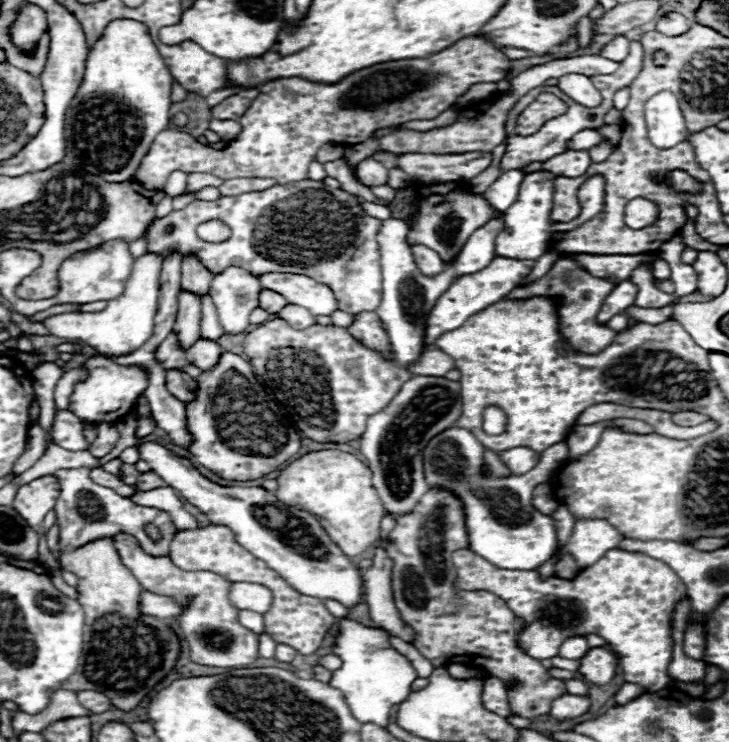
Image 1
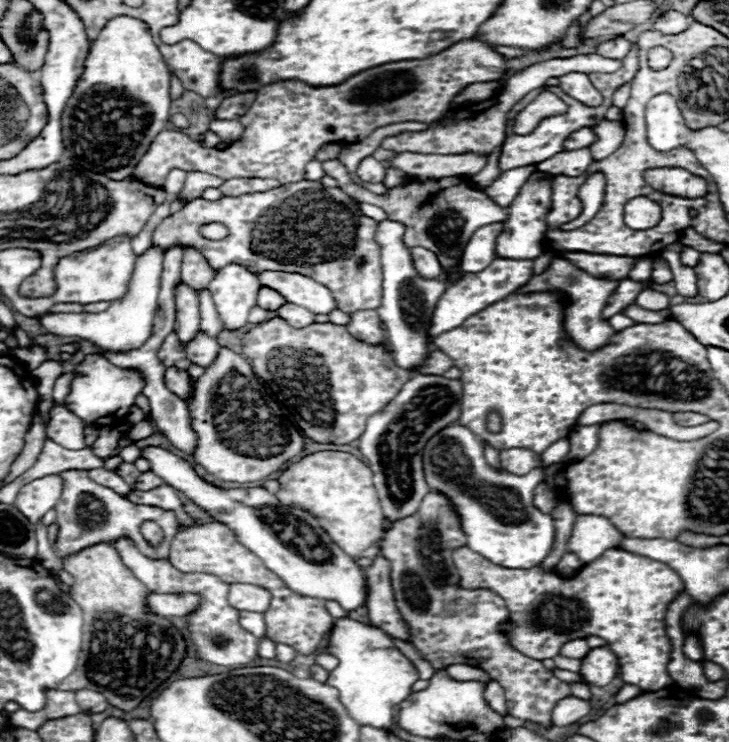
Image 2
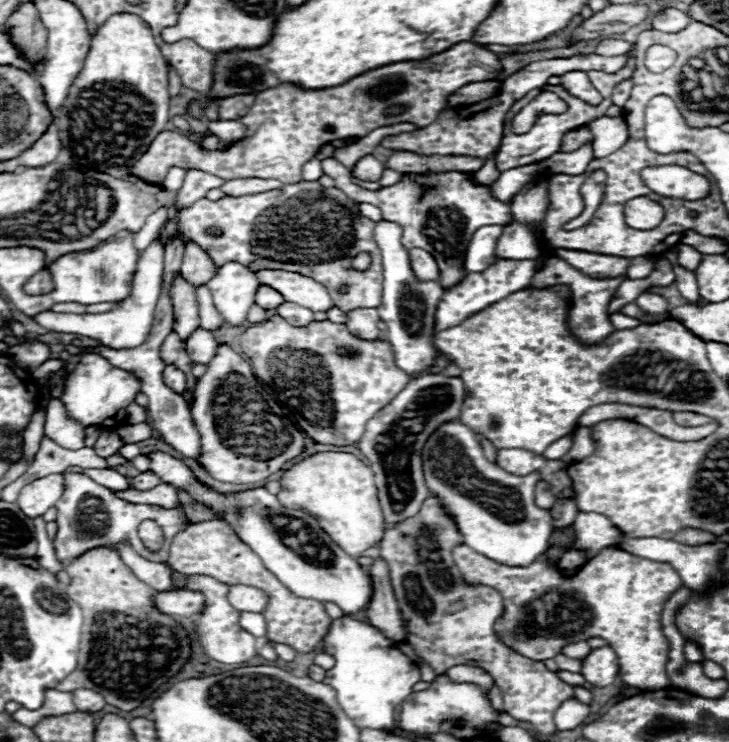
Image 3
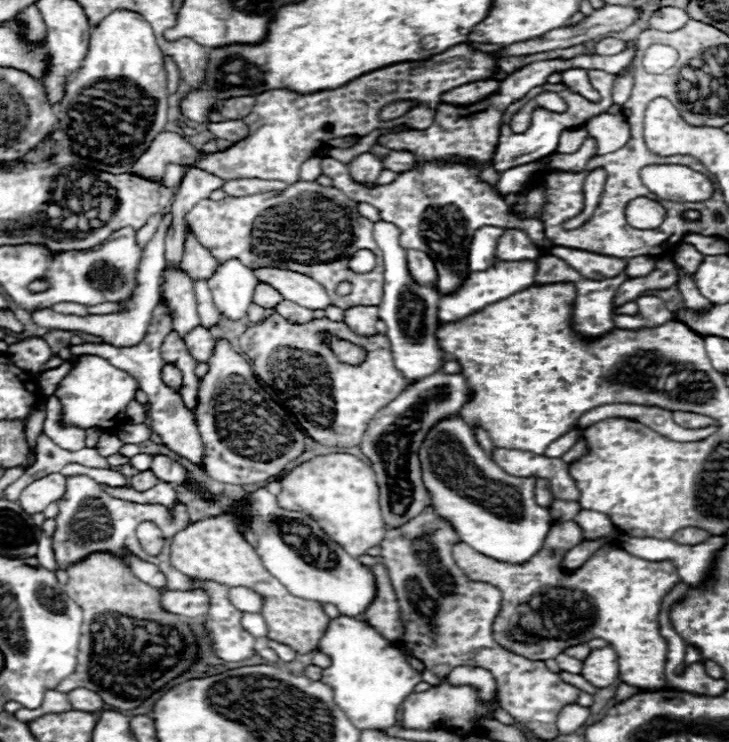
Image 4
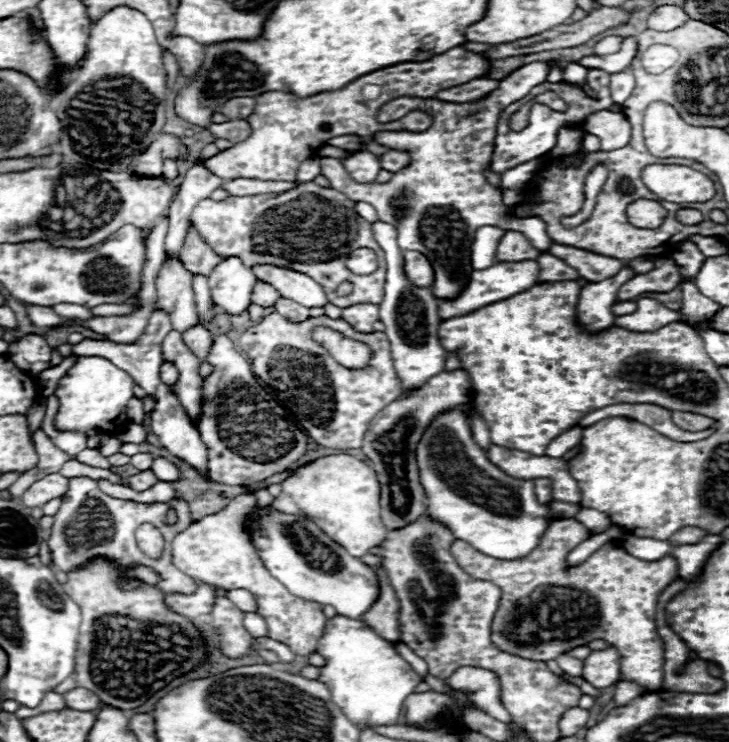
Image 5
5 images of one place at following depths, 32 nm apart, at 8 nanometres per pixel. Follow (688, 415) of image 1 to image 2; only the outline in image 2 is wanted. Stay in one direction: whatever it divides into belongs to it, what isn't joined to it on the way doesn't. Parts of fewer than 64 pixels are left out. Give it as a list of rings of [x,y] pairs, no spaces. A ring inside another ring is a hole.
[[[674,412],[674,422],[680,426],[696,426],[696,424],[704,424],[710,418],[698,412]]]

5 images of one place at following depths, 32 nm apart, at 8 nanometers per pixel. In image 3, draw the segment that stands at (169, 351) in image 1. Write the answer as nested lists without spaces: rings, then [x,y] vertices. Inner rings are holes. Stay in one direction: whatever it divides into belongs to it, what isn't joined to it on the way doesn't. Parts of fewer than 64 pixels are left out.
[[[172,332],[172,334],[164,340],[164,344],[162,344],[162,348],[160,348],[160,358],[164,360],[164,364],[172,364],[172,366],[180,368],[184,374],[190,376],[190,370],[192,370],[194,362],[192,362],[190,356],[186,354],[186,346],[184,346],[184,342],[178,338],[176,332]]]

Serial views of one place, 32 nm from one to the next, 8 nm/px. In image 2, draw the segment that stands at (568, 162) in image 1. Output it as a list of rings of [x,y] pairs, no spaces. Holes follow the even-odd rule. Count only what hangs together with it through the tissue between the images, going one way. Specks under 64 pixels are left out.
[[[588,148],[582,150],[570,150],[570,152],[560,152],[560,156],[552,156],[552,160],[546,160],[540,164],[542,172],[548,174],[566,174],[566,176],[580,176],[586,172],[590,166],[592,156]]]

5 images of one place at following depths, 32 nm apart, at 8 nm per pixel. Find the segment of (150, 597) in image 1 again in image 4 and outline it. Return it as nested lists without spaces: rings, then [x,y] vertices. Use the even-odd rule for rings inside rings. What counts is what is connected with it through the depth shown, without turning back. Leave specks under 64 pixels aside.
[[[204,590],[194,592],[162,592],[160,606],[176,616],[182,618],[196,618],[206,614],[208,610],[208,596]]]

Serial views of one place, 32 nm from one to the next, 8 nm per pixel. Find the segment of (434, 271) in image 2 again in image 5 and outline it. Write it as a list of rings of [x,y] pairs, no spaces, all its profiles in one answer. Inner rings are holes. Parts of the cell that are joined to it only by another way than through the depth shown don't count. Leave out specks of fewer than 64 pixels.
[[[416,250],[404,252],[404,270],[410,282],[416,286],[430,286],[434,282],[434,268],[430,260]]]

